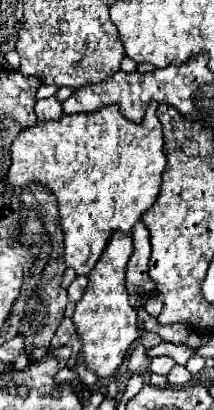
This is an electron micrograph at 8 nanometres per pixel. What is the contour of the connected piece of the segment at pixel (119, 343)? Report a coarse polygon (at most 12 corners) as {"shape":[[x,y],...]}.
{"shape":[[111,234],[73,322],[77,360],[113,376],[141,336],[125,290],[131,234]]}

